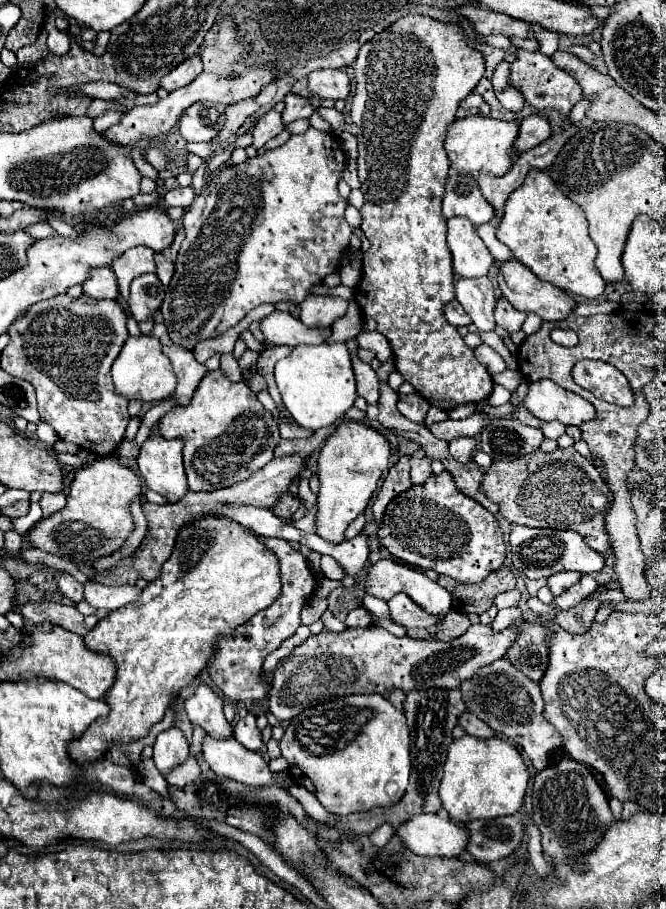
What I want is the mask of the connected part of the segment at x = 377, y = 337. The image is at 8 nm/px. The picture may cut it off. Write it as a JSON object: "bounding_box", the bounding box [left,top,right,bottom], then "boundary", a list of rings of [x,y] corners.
{"bounding_box":[355,317,391,363],"boundary":[[[361,317],[361,331],[359,331],[359,335],[355,337],[357,343],[359,343],[359,347],[375,351],[375,353],[377,353],[377,359],[379,359],[381,363],[385,363],[385,361],[391,357],[389,341],[387,341],[379,331],[367,331],[365,325],[367,325],[365,319]]]}

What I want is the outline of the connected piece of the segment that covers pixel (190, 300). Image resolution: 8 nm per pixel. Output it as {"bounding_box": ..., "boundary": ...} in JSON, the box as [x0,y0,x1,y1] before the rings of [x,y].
{"bounding_box":[161,127,353,349],"boundary":[[[309,127],[301,135],[291,135],[281,147],[247,159],[241,165],[225,167],[209,179],[183,215],[185,241],[161,305],[161,315],[173,343],[193,349],[199,341],[217,337],[237,325],[261,303],[301,303],[329,273],[339,271],[353,231],[345,221],[347,203],[337,191],[343,169],[345,153],[337,139]]]}

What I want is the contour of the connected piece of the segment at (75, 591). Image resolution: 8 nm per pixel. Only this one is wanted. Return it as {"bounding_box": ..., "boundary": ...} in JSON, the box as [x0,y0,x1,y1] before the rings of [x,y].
{"bounding_box":[57,573,83,601],"boundary":[[[61,573],[59,579],[57,579],[57,585],[59,585],[59,591],[69,597],[71,601],[81,601],[83,599],[83,585],[69,573]]]}

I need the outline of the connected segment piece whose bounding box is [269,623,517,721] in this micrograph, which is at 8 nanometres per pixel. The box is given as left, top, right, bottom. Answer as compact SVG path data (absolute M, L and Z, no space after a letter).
M471 625L461 637L443 643L443 641L423 641L423 639L411 639L411 637L395 637L383 627L351 627L343 633L331 633L323 629L319 635L311 635L307 641L297 645L289 657L281 659L277 669L273 671L273 681L269 689L269 711L279 721L291 721L301 711L325 703L337 697L355 695L355 693L379 693L383 697L389 697L391 691L401 689L405 693L413 689L425 689L425 687L439 687L439 689L459 689L463 681L471 679L477 669L501 659L509 645L515 641L515 627L507 627L501 633L493 633L489 625Z

